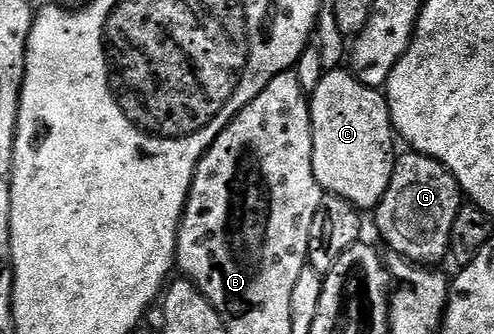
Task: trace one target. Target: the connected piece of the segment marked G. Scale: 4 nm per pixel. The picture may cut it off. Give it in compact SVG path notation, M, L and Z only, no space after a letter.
M406 152L396 156L389 187L373 210L375 225L394 256L420 267L435 267L451 248L453 219L457 219L461 190L457 179L437 159Z

